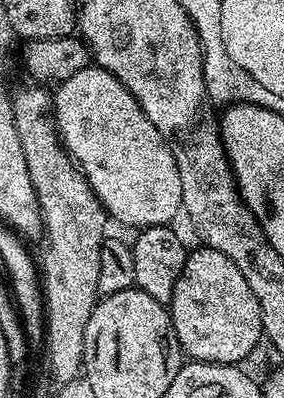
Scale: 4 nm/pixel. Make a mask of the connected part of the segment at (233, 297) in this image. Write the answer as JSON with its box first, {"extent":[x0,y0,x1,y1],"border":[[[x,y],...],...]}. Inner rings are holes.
{"extent":[170,249,264,363],"border":[[[193,249],[189,253],[182,268],[182,276],[178,276],[178,284],[174,284],[174,296],[170,303],[172,327],[180,341],[180,349],[189,359],[197,362],[243,363],[243,358],[262,342],[264,325],[258,300],[254,292],[250,292],[250,284],[246,284],[246,276],[238,272],[238,268],[229,258],[222,256],[222,252],[217,250],[199,249]]]}

